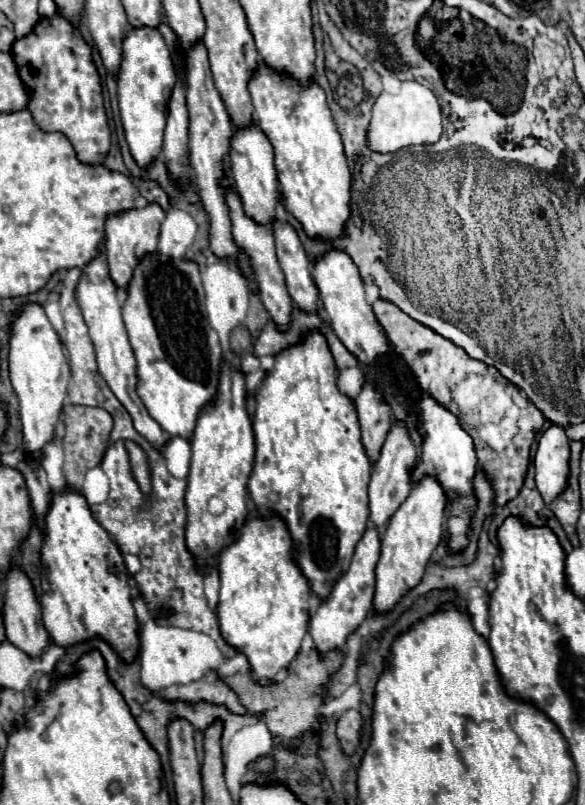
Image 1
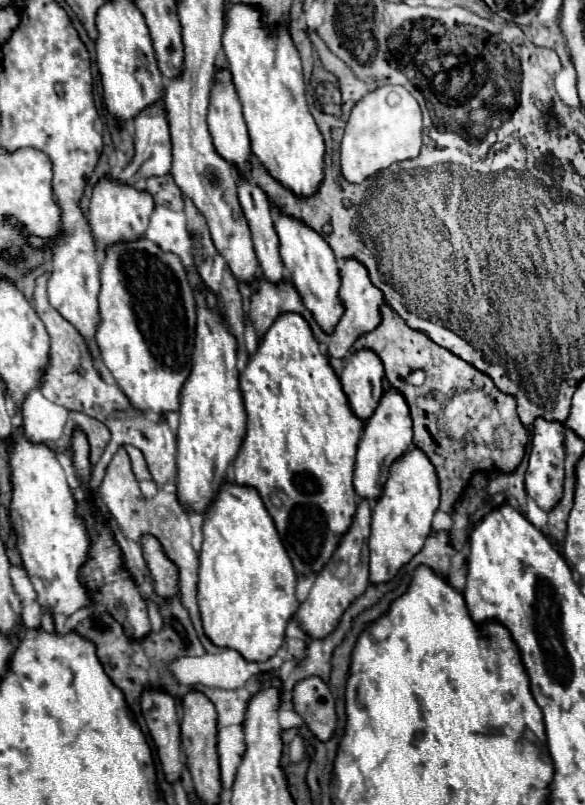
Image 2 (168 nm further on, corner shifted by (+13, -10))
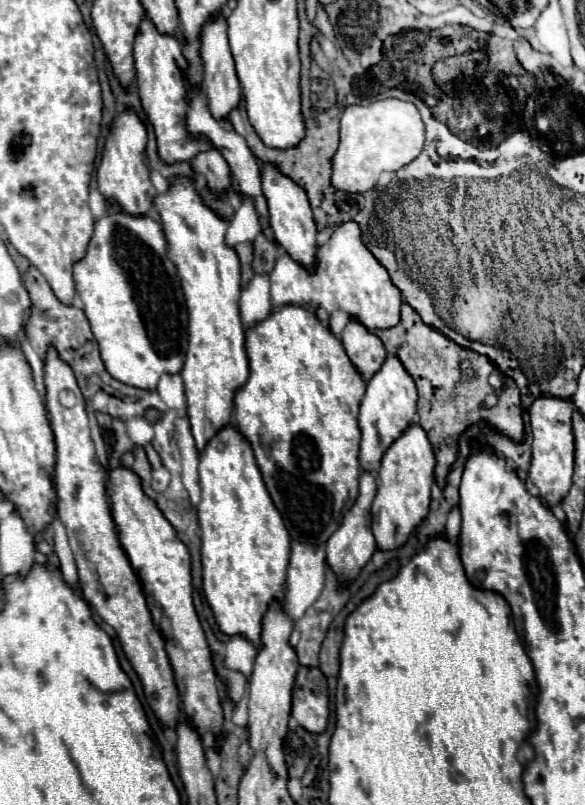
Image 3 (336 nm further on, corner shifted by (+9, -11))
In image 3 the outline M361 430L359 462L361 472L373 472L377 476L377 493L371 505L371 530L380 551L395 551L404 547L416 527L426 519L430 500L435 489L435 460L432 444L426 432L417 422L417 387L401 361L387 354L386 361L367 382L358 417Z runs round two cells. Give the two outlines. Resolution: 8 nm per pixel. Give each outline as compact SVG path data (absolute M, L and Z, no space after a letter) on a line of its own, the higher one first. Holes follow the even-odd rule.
M387 354L386 361L367 382L358 417L361 430L359 462L361 472L377 473L384 453L395 439L417 422L417 387L401 361Z
M416 423L387 448L376 473L377 493L371 505L371 530L380 551L404 547L416 527L428 516L433 496L430 489L435 489L435 460L426 432Z

